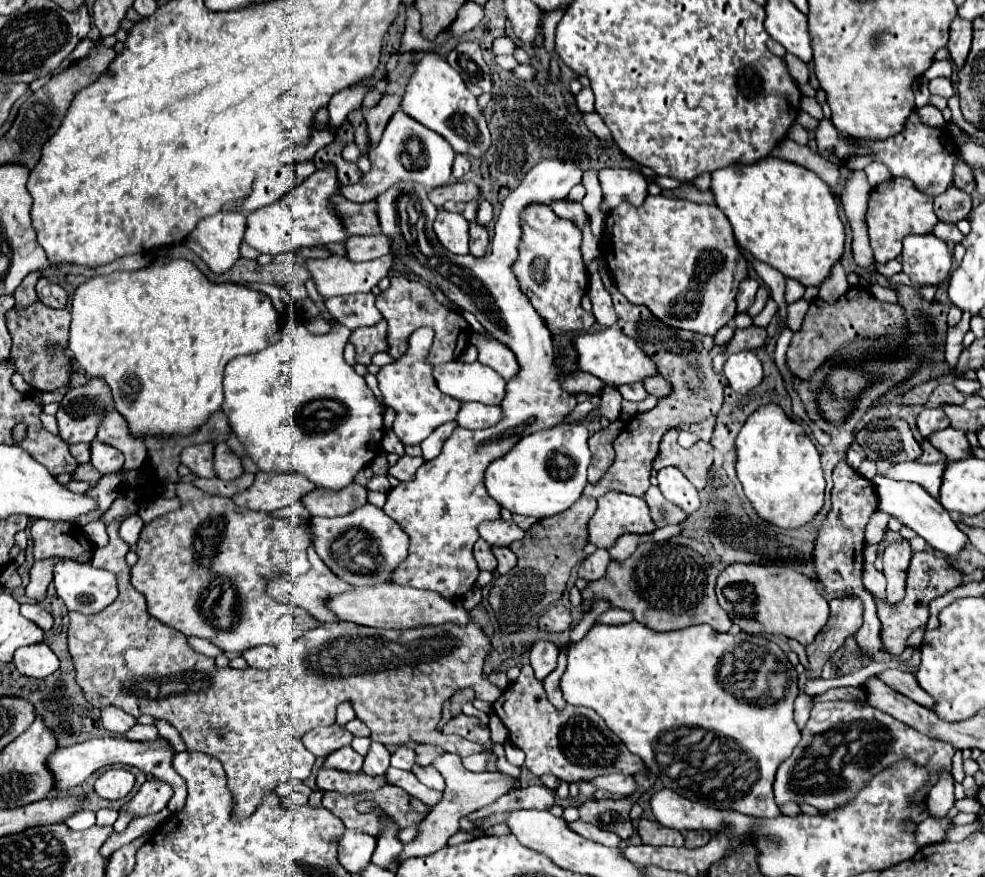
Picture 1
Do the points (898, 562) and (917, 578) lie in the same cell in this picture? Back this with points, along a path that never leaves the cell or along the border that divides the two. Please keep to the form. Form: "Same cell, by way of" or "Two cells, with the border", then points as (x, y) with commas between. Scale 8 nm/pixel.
Two cells, with the border (886, 599), (887, 604), (890, 605), (895, 605), (896, 603), (900, 603), (900, 601), (904, 600), (907, 585), (907, 574), (913, 553)

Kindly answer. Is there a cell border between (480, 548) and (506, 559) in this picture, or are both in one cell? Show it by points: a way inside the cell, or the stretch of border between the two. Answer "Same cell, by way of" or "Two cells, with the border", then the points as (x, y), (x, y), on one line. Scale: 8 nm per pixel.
Two cells, with the border (491, 546), (492, 553), (494, 554), (494, 557), (496, 557), (497, 559), (496, 574)

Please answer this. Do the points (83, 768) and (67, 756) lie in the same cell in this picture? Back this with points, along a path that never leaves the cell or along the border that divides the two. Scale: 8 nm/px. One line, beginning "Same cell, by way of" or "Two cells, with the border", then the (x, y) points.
Same cell, by way of (75, 760)

